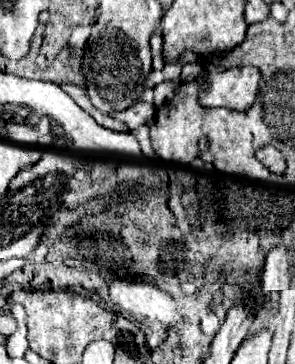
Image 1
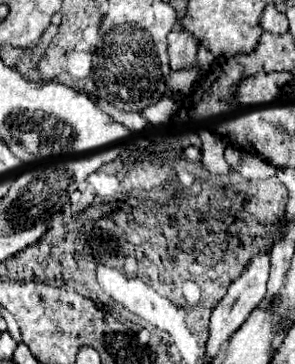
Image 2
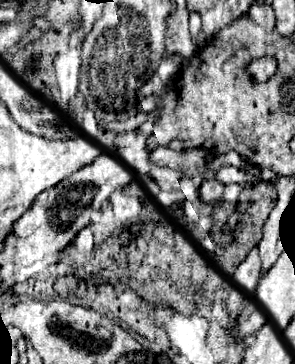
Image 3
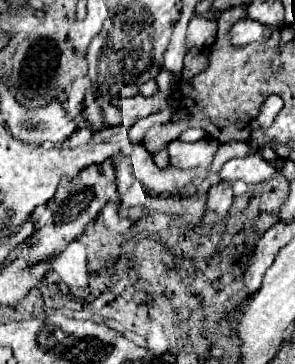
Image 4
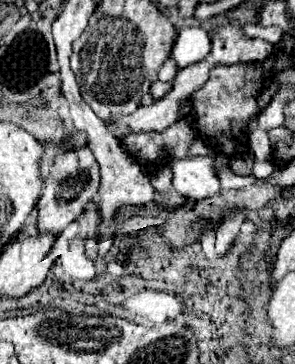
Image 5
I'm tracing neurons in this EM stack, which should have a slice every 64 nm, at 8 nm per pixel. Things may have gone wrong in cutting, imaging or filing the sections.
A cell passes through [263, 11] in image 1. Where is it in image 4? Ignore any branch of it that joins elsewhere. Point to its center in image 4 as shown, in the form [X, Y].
[272, 13]

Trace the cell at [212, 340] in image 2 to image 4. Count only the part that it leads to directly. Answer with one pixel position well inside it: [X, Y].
[268, 248]

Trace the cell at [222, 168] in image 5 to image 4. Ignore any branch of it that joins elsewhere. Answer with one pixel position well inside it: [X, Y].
[253, 170]

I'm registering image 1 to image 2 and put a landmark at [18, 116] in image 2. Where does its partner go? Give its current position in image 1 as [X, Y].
[4, 113]

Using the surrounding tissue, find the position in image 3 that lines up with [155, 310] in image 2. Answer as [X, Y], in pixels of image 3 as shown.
[166, 327]

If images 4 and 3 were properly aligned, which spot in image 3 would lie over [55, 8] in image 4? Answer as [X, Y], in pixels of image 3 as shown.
[46, 14]

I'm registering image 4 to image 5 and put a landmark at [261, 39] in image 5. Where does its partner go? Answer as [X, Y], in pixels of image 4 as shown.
[264, 23]

